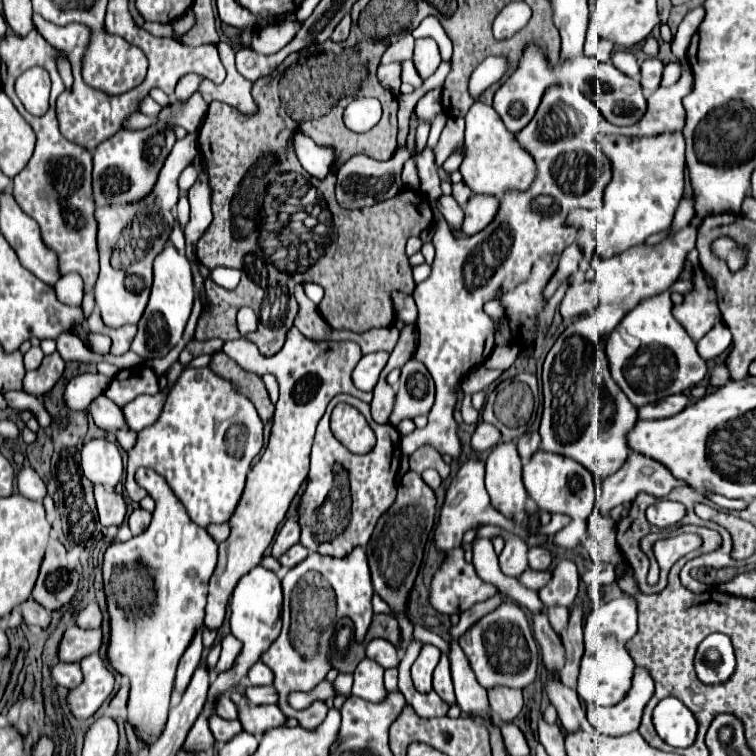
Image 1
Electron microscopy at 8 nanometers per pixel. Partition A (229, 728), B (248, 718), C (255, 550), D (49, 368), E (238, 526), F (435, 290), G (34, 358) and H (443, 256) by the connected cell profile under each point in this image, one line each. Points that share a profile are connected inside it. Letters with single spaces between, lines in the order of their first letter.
A
B
C E
D
F H
G

